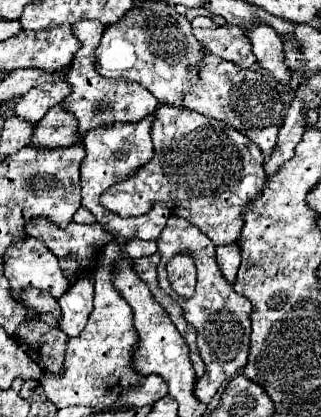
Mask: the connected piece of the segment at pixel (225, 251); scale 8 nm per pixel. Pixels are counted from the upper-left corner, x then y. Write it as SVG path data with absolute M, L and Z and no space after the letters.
M226 245L226 247L216 247L216 261L218 267L222 271L222 275L226 277L226 281L234 283L236 281L236 273L240 267L240 253L236 245Z

